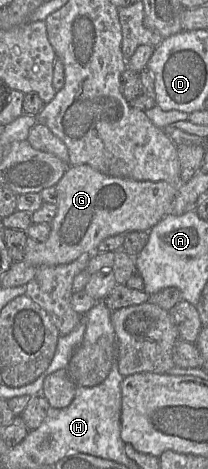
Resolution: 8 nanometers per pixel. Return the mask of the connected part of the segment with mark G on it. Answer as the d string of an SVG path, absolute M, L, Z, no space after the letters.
M70 165L56 184L57 214L45 242L27 237L24 260L37 268L68 264L82 254L93 254L106 238L132 231L149 232L167 214L179 183L136 181L105 175L89 165Z

